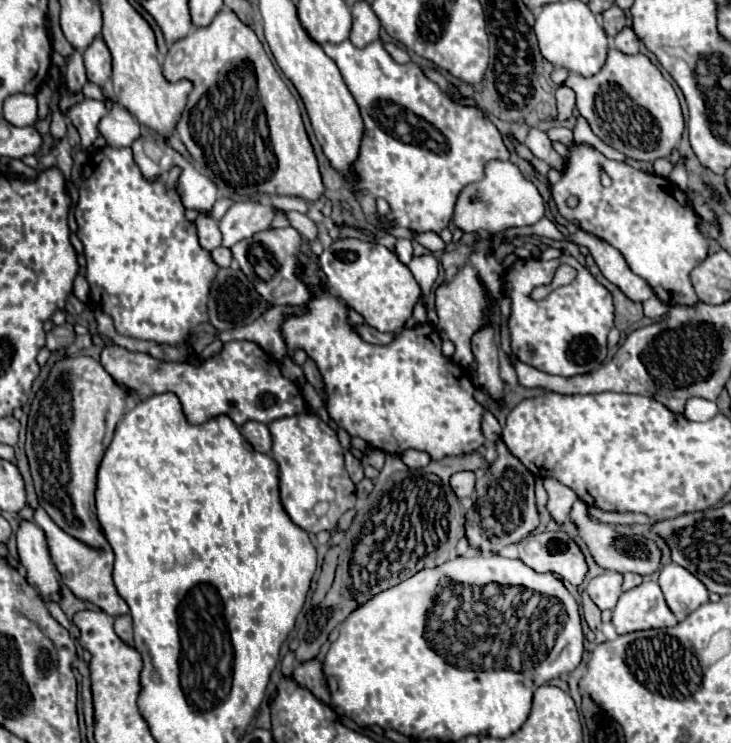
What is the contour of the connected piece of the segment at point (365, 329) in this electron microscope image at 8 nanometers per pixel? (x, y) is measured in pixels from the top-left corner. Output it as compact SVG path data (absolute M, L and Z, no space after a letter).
M364 324L364 326L356 328L356 332L362 336L362 340L366 340L366 342L370 342L370 344L382 344L382 346L390 344L390 342L396 338L396 332L382 334L382 332L374 330L374 328L372 328L372 326L368 326L368 324Z

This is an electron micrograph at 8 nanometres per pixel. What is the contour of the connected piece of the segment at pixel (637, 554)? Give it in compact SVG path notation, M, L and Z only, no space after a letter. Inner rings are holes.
M576 500L570 512L570 518L576 522L580 536L584 538L584 542L588 544L594 560L606 568L606 570L614 570L614 572L636 572L636 574L654 574L660 568L660 558L662 558L662 550L658 548L658 544L646 536L620 536L616 530L612 530L612 526L608 524L596 524L588 518L588 506L582 500Z

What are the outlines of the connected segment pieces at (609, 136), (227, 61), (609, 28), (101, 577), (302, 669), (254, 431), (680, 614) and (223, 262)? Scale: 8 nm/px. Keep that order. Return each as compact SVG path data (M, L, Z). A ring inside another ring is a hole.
M610 50L602 72L590 78L568 74L568 88L576 94L576 110L590 124L592 132L608 146L620 150L626 158L638 162L654 162L668 158L684 132L684 116L680 100L670 82L664 80L660 70L644 56L624 56L620 50ZM604 92L604 112L598 112L598 94Z
M222 8L208 28L196 28L186 38L174 42L164 58L162 72L168 82L190 80L194 84L176 124L176 132L190 152L196 168L212 180L216 188L230 188L238 196L250 198L258 192L270 196L296 196L306 202L314 202L324 196L318 162L306 136L298 102L276 72L272 60L266 56L256 34L244 26L232 10Z
M612 6L608 8L608 12L602 14L602 28L610 38L614 38L624 26L626 26L626 18L618 6Z
M38 506L34 510L34 522L44 530L46 540L48 540L48 548L50 548L50 556L58 568L58 572L62 574L64 584L82 600L90 600L96 606L102 606L102 610L110 616L120 616L120 614L128 614L130 608L128 604L124 604L124 598L118 596L118 590L114 586L112 580L112 568L114 568L114 552L110 548L104 550L94 550L90 546L86 546L84 542L68 536L62 528L58 528L50 516L46 514L46 510L42 506Z
M310 660L310 662L304 662L304 664L298 664L294 668L294 674L292 674L294 682L302 688L306 688L308 692L316 692L316 698L324 704L330 702L330 692L328 692L328 686L326 686L326 678L322 674L322 668L320 668L320 662L318 660Z
M248 422L240 428L242 436L262 454L268 454L270 448L272 448L272 436L270 436L270 430L266 424L262 422Z
M668 564L660 570L658 580L668 608L676 618L686 618L698 606L708 602L708 588L678 564Z
M216 248L210 252L210 256L212 256L214 264L218 264L218 266L230 266L230 262L232 262L232 252L228 248Z

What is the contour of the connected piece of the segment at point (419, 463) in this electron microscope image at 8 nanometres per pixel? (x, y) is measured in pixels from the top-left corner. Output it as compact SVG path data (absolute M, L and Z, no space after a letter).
M408 450L408 452L402 452L400 454L402 462L408 464L408 468L422 468L430 462L430 456L426 452L420 452L420 450Z

